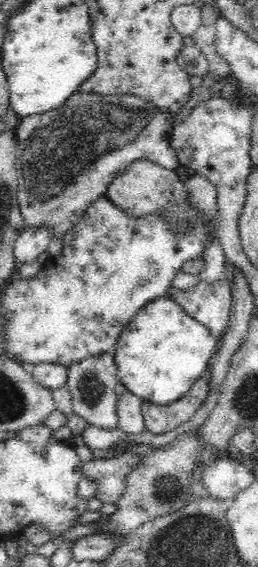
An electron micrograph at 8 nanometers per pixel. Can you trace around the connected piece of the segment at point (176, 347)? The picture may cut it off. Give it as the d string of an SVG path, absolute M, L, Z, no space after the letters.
M174 297L155 298L123 326L114 351L119 382L142 400L160 406L172 404L188 394L196 380L209 370L218 344L212 332L188 315Z

